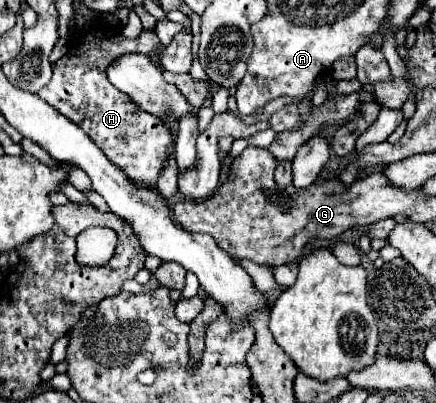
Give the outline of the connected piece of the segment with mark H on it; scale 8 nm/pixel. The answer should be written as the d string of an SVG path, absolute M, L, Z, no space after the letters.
M104 26L76 30L70 52L52 64L52 80L46 88L42 88L42 92L38 92L38 96L62 116L68 116L68 120L78 124L84 132L90 132L92 142L132 180L146 180L146 184L154 184L154 188L172 146L170 132L158 116L142 112L142 108L132 104L128 96L114 88L106 80L106 68L110 66L110 56L112 60L126 52L142 52L152 56L158 52L158 48L158 36L152 30L144 30L134 40L124 38L120 28L114 28L112 32Z

